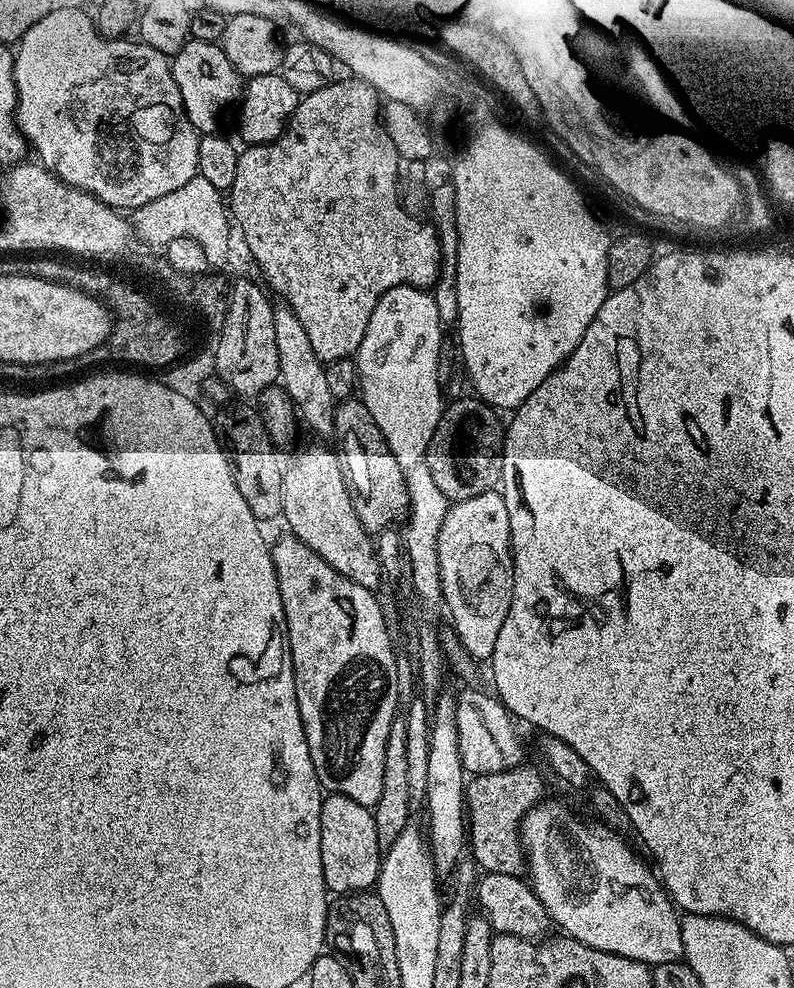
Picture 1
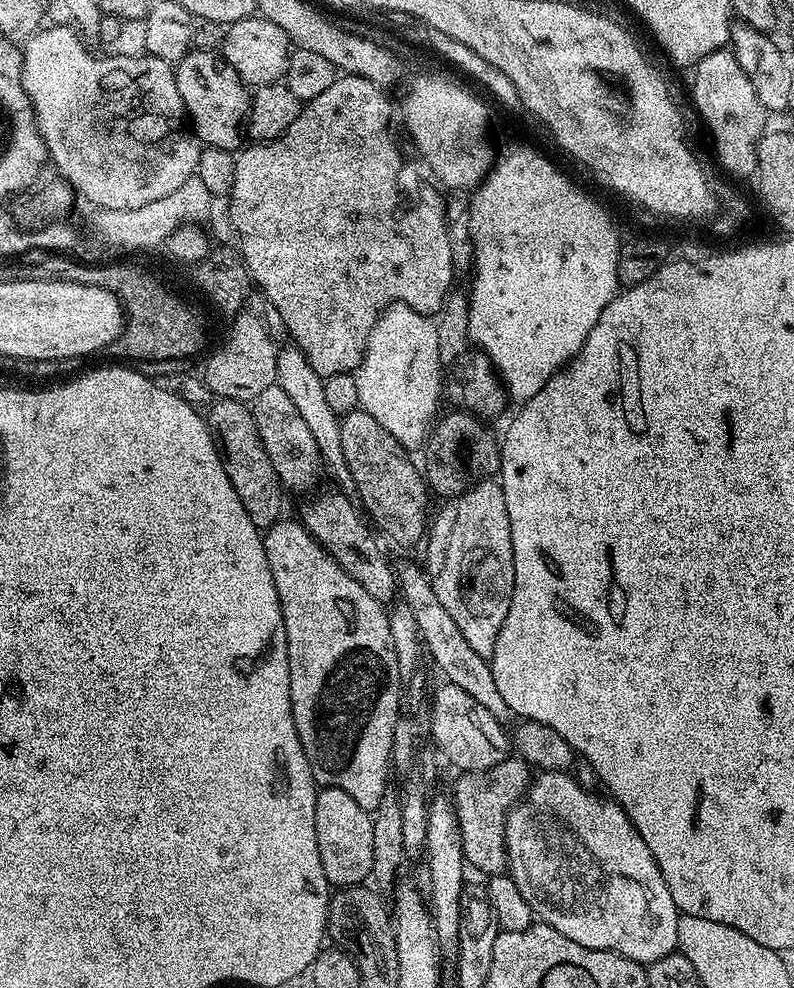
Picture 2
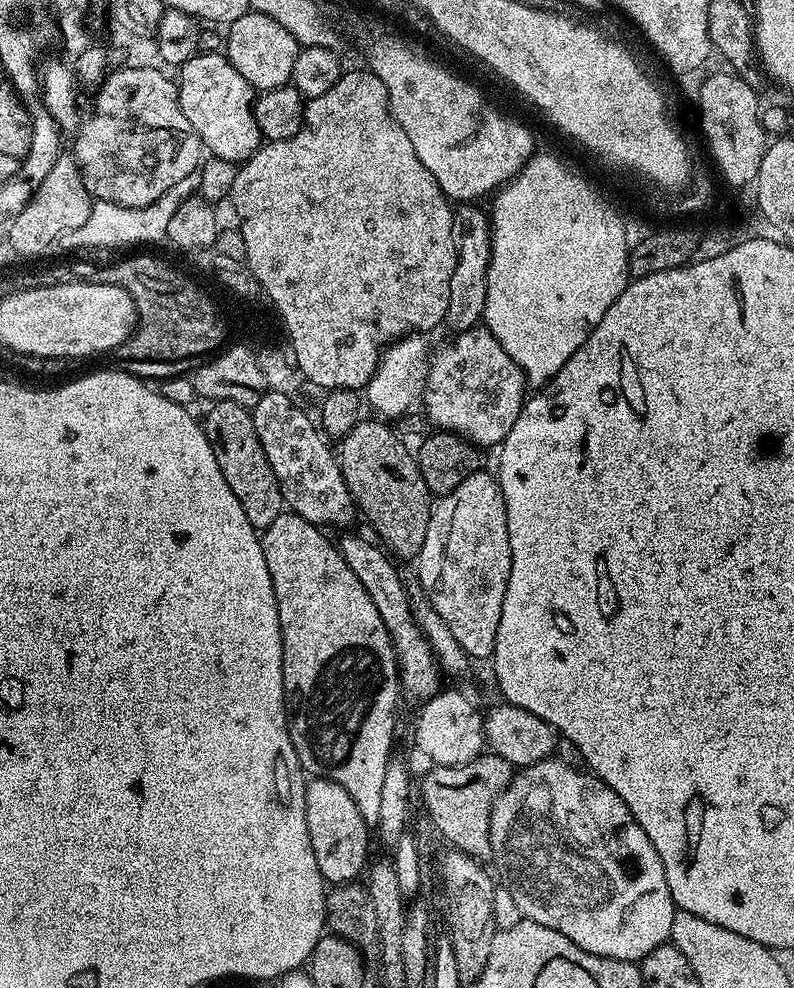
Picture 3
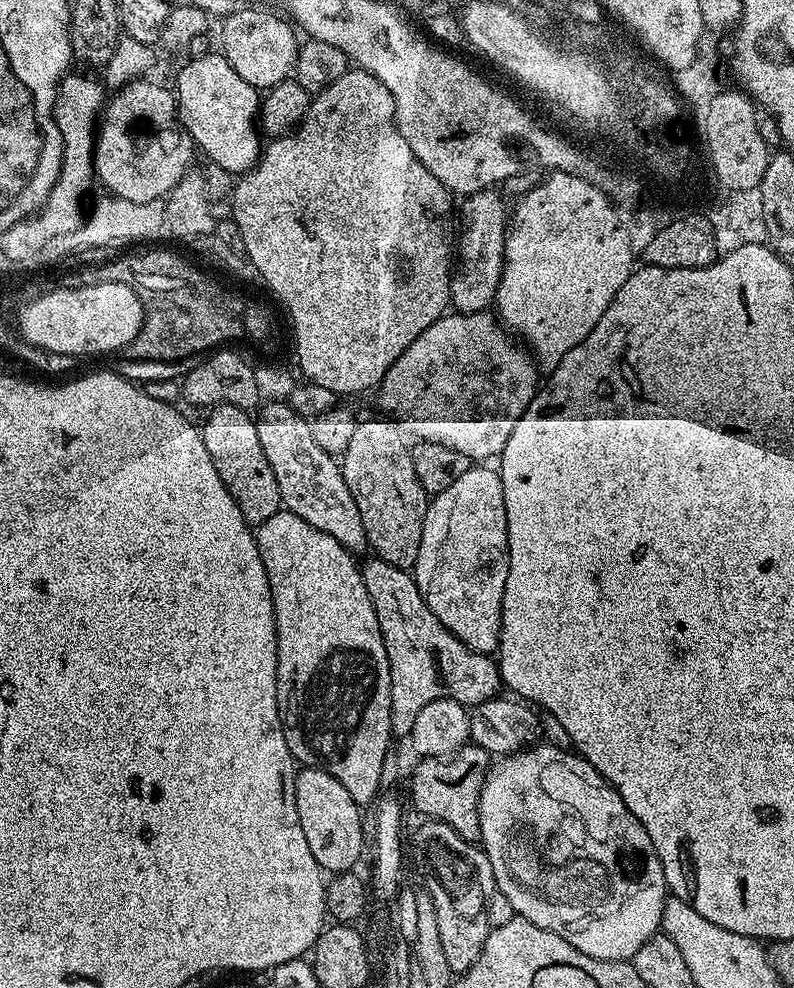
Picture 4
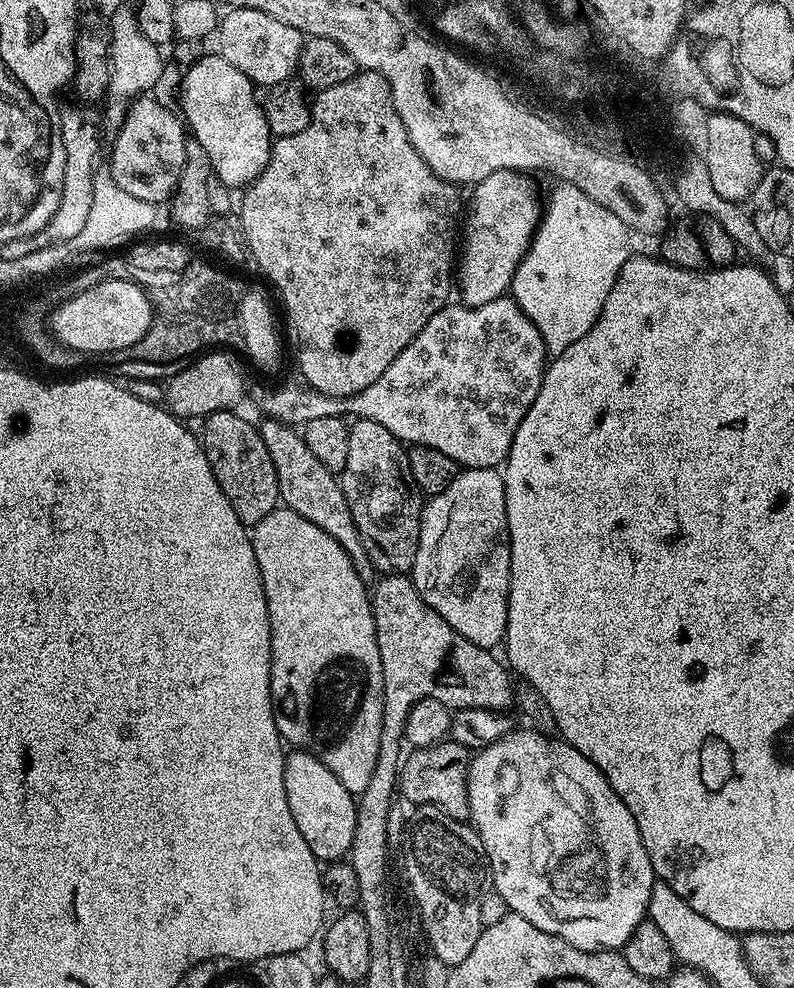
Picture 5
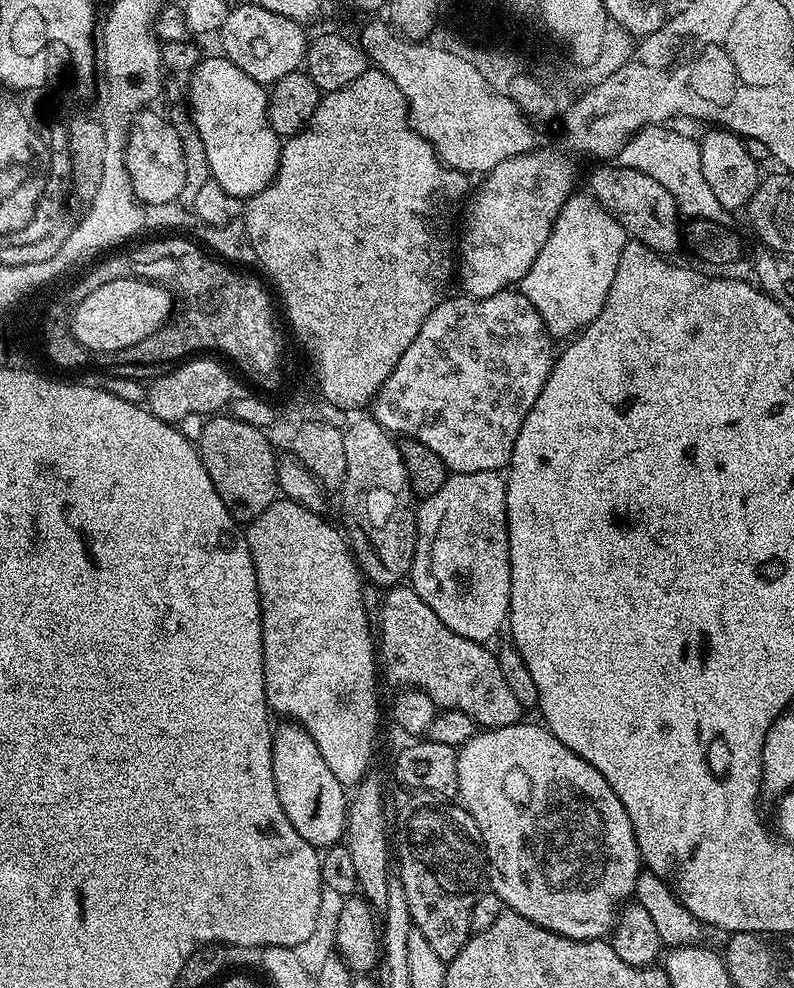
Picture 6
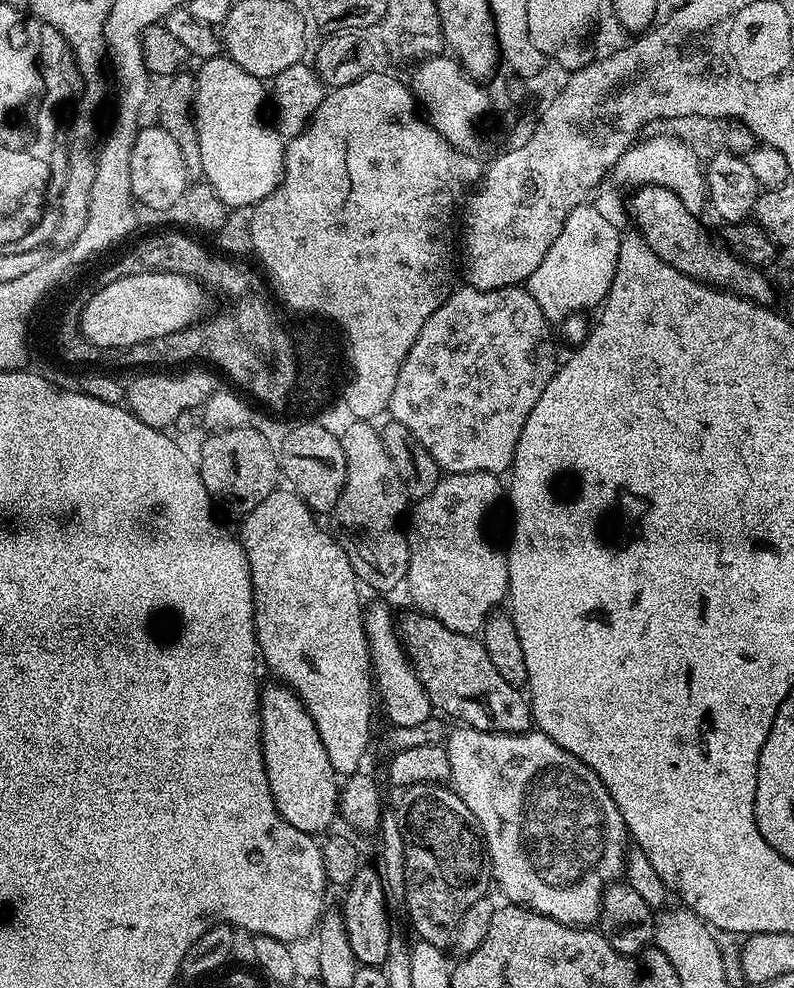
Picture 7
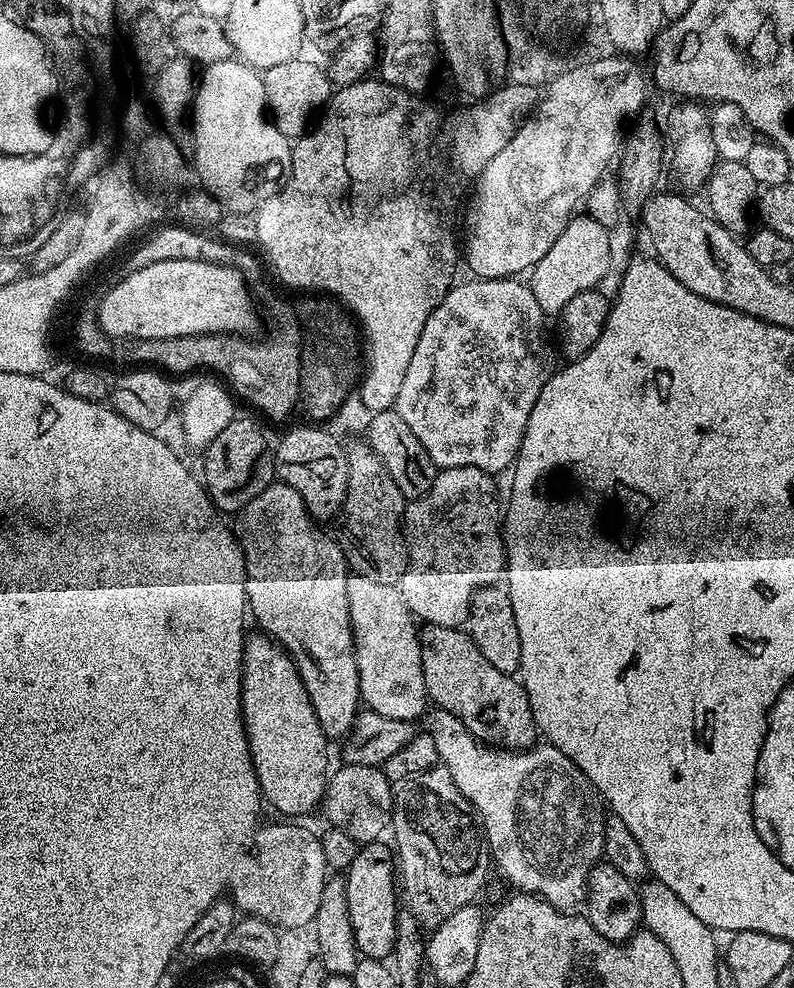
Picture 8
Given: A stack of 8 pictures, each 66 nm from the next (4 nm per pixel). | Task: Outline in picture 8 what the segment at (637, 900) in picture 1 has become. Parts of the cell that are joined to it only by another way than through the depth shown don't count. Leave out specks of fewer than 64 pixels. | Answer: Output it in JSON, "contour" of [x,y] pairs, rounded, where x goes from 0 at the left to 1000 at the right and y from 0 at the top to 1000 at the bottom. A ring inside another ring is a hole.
{"contour":[[[540,716],[533,726],[531,733],[539,736],[535,737],[538,744],[547,747],[547,759],[552,759],[553,772],[564,780],[567,787],[572,787],[572,796],[577,796],[577,800],[582,800],[584,807],[594,813],[594,818],[610,839],[617,866],[622,871],[623,882],[626,879],[650,898],[646,900],[654,901],[656,904],[666,907],[680,907],[688,913],[693,913],[699,919],[707,921],[729,920],[725,918],[729,915],[732,918],[741,906],[741,886],[743,881],[751,878],[753,871],[761,866],[761,828],[763,822],[753,813],[753,803],[743,791],[743,787],[738,787],[738,783],[733,783],[733,779],[728,779],[728,775],[723,775],[723,771],[713,763],[708,763],[708,759],[703,759],[696,753],[689,751],[680,751],[669,757],[659,759],[621,757],[618,753],[607,753],[597,747],[597,743],[592,743],[592,739],[587,739],[587,735],[576,725],[567,723],[567,719],[560,717]]]}

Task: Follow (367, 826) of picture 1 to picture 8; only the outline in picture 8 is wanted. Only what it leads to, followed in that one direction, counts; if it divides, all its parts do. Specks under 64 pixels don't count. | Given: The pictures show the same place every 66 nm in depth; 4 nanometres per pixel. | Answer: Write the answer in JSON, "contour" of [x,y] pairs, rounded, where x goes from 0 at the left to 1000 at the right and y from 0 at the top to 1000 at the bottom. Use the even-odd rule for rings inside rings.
{"contour":[[[331,642],[314,643],[307,650],[307,677],[305,678],[305,690],[302,691],[302,721],[307,724],[307,738],[310,739],[310,747],[315,755],[315,767],[320,771],[320,779],[325,783],[325,796],[327,797],[329,807],[343,818],[349,818],[358,828],[378,828],[373,826],[383,826],[387,822],[393,822],[404,817],[408,809],[408,801],[413,795],[416,784],[416,776],[413,777],[413,753],[414,746],[409,745],[406,735],[401,731],[401,727],[395,723],[395,715],[390,711],[390,706],[385,702],[385,694],[380,694],[380,686],[375,682],[375,678],[370,674],[370,670],[363,664],[361,660],[353,655],[348,649]]]}

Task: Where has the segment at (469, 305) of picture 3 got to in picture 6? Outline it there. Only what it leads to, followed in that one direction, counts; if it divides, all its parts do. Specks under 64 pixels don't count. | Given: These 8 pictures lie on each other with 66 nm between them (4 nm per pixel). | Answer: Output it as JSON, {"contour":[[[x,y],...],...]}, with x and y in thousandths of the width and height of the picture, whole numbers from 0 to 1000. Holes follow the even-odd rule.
{"contour":[[[671,152],[656,158],[642,160],[622,168],[608,179],[605,191],[593,195],[589,206],[589,220],[584,223],[584,240],[577,243],[577,259],[584,264],[577,267],[577,287],[596,304],[617,302],[617,298],[644,293],[659,283],[662,273],[673,269],[673,261],[688,249],[695,226],[703,221],[708,209],[723,197],[725,174],[715,162],[704,162],[690,154]]]}

